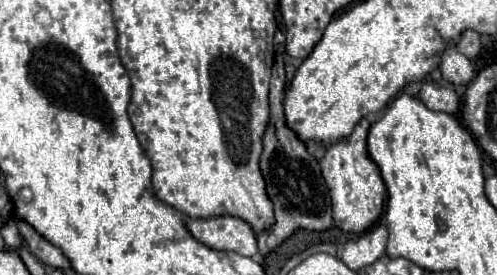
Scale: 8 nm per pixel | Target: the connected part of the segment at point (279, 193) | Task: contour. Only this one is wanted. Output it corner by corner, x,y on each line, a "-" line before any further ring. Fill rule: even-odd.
277,55
273,63
273,75
271,75
271,85
269,85
269,125
263,135
263,153
261,153
261,173
265,179
265,189
267,195
273,203
275,211
275,223
261,231
257,235
259,241
259,251
267,255
273,251
277,245
281,245
291,233
297,229
307,229
307,231
325,231
333,225
333,213
331,213
331,199
329,199
329,189
321,177
321,171
315,169
317,159
307,153
305,143
301,143
291,129
285,127
285,117
283,117
283,93
285,93
285,69
283,69
283,57

